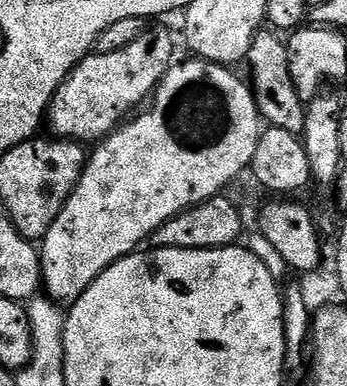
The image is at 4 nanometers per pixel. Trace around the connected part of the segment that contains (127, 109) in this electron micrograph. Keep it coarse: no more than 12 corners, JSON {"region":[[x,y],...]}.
{"region":[[153,28],[88,54],[55,92],[47,126],[100,143],[152,99],[174,62]]}

